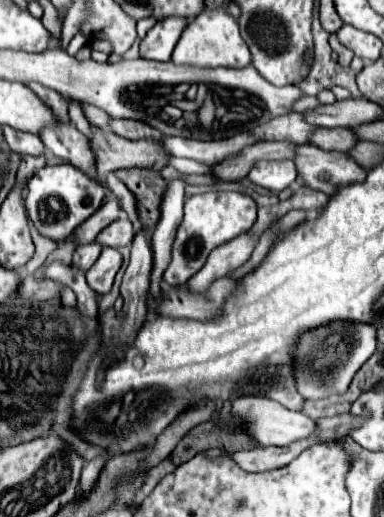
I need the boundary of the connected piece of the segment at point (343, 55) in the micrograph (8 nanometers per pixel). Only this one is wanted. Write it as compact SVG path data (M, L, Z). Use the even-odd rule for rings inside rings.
M330 35L330 47L332 47L332 51L338 53L338 63L340 63L340 65L344 65L344 67L350 65L354 53L352 53L348 47L342 47L342 45L338 43L338 37L336 37L336 35Z

